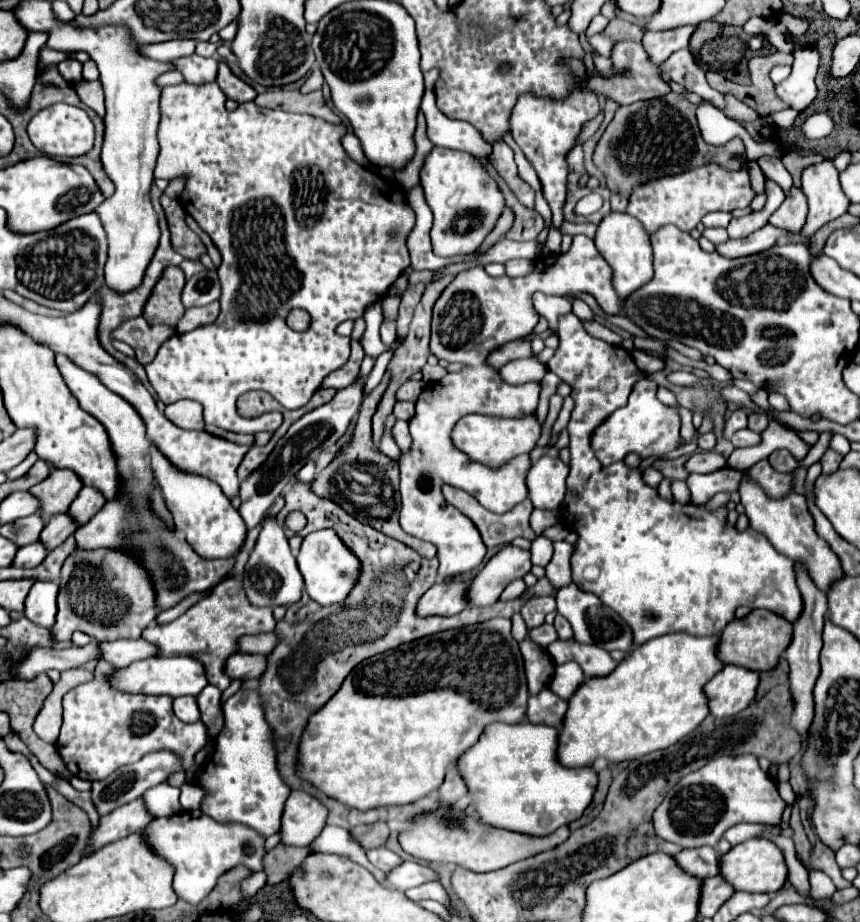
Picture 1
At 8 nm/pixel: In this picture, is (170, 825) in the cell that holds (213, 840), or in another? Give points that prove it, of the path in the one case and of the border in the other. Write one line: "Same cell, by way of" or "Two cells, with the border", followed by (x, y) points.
Same cell, by way of (191, 838)

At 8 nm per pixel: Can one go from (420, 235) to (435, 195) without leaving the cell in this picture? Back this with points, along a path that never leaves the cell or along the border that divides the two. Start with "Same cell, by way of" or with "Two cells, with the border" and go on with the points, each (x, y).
Two cells, with the border (420, 185), (422, 186), (425, 200), (434, 216), (433, 228), (431, 228), (433, 252), (440, 257), (456, 257), (456, 255), (465, 255), (477, 251)

